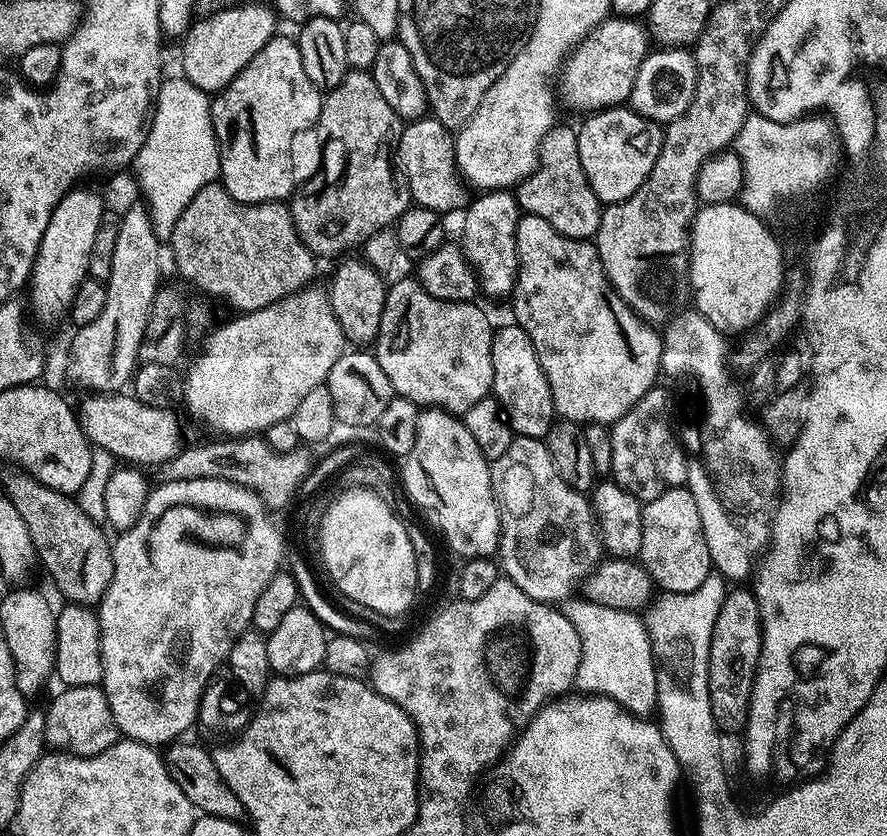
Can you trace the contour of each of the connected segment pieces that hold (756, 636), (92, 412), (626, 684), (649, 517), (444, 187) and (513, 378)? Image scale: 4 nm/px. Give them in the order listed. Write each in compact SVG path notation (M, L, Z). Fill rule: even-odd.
M736 588L725 595L722 610L718 610L718 622L714 622L714 634L710 638L710 662L708 685L710 686L710 710L721 733L743 733L748 727L748 711L752 687L756 681L756 667L760 661L762 634L760 611L755 591Z
M123 391L84 395L80 408L78 404L80 429L86 434L89 444L106 450L117 461L132 466L163 466L180 453L180 426L172 408L146 406L146 402L138 402L136 396Z
M587 598L565 601L562 611L582 642L575 689L588 696L613 700L633 716L649 717L656 707L657 663L643 617L639 613L602 606Z
M685 486L682 488L671 488L666 490L666 494L658 494L658 498L647 501L642 507L642 546L638 557L639 563L643 564L644 569L652 575L655 587L662 589L665 593L671 594L674 592L693 592L698 590L698 586L702 586L702 582L706 582L706 578L713 575L714 569L712 559L710 558L710 550L706 546L706 538L702 534L702 517L698 514L698 502L694 502L694 494L692 488Z
M421 118L405 123L400 129L400 141L396 147L396 164L402 173L403 183L408 185L408 193L419 207L429 208L441 214L465 207L466 199L464 200L464 194L460 190L460 180L456 171L456 142L453 133L442 126L442 122L434 118Z
M508 322L505 328L497 327L492 333L492 361L494 382L491 395L504 408L513 433L544 440L557 419L556 407L550 382L546 382L538 354L534 354L534 342L530 342L530 334L526 334L526 330L519 328L515 322Z

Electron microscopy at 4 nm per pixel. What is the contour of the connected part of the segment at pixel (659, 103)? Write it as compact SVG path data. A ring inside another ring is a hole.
M660 46L649 51L638 70L638 78L634 78L634 90L630 97L631 108L647 120L655 120L657 124L667 126L671 120L676 120L686 114L696 93L697 71L695 55L687 47Z

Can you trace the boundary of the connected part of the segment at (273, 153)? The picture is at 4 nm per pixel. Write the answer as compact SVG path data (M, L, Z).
M283 34L272 37L212 100L212 125L220 146L220 180L243 204L284 202L294 191L292 143L320 118L321 89L306 78L300 45Z

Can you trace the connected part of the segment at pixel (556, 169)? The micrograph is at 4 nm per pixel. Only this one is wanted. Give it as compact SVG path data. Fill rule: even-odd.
M563 122L550 129L540 143L536 169L516 185L514 195L520 204L521 213L543 218L545 222L550 222L550 226L554 226L554 230L558 230L558 234L575 240L591 241L600 225L602 205L586 178L586 170L582 170L576 133L575 127L571 128Z

